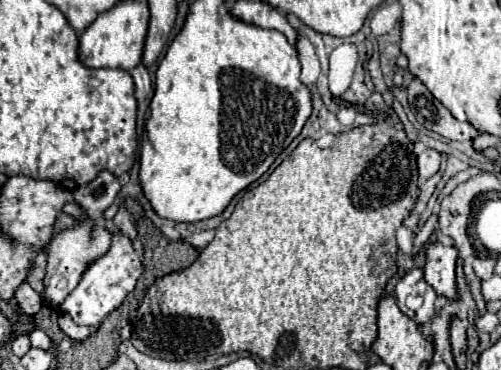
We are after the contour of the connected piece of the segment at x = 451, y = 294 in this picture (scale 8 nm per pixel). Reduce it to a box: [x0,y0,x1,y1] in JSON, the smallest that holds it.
[425,243,459,301]

